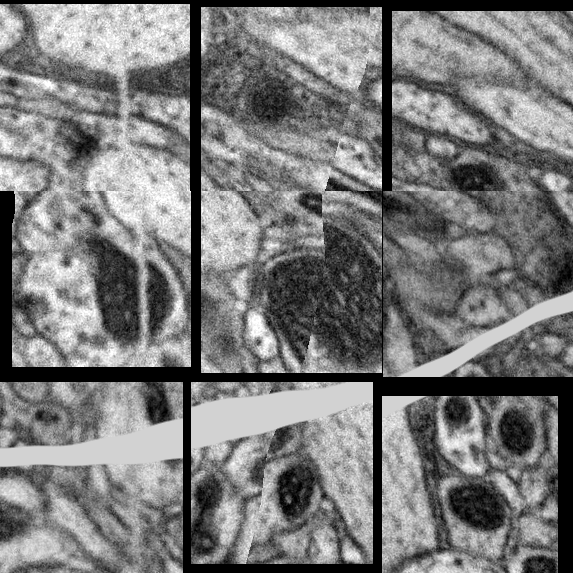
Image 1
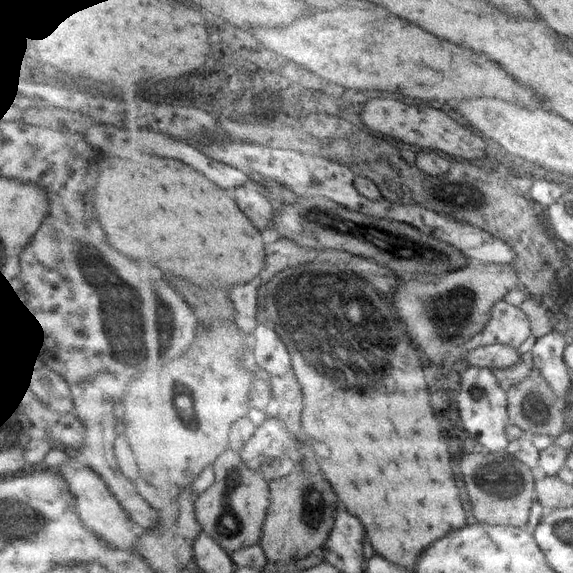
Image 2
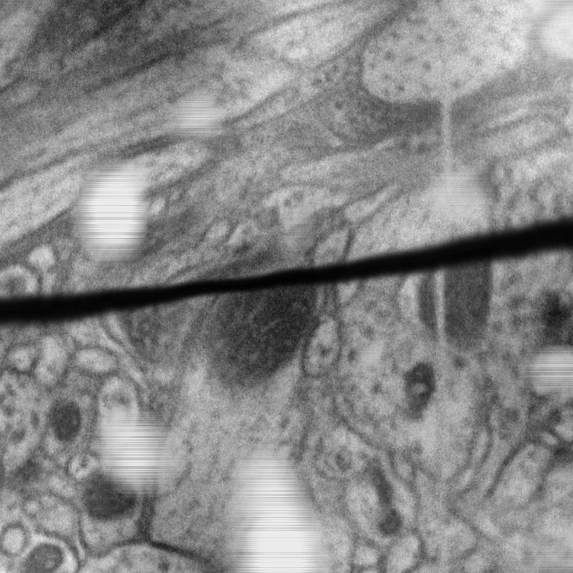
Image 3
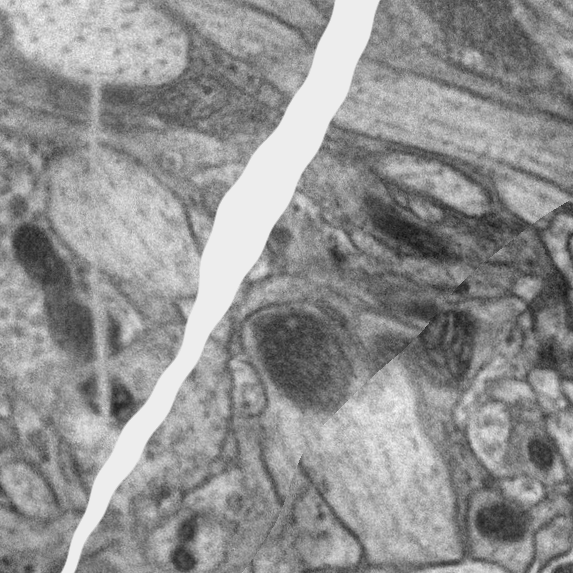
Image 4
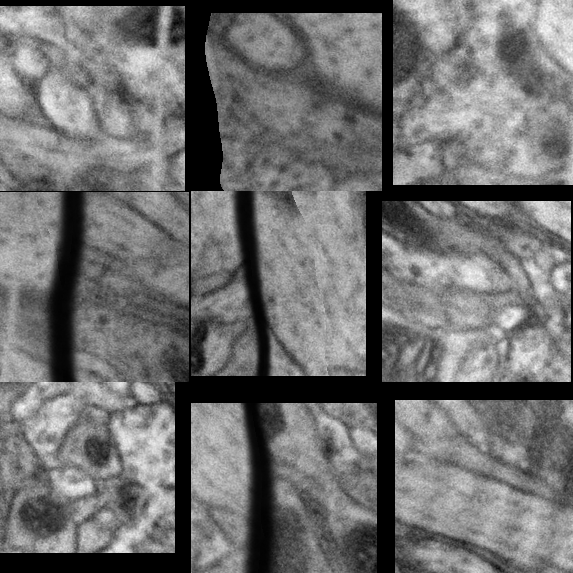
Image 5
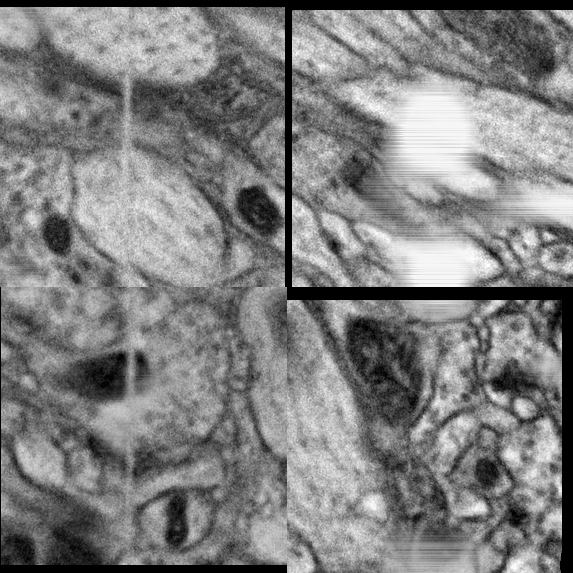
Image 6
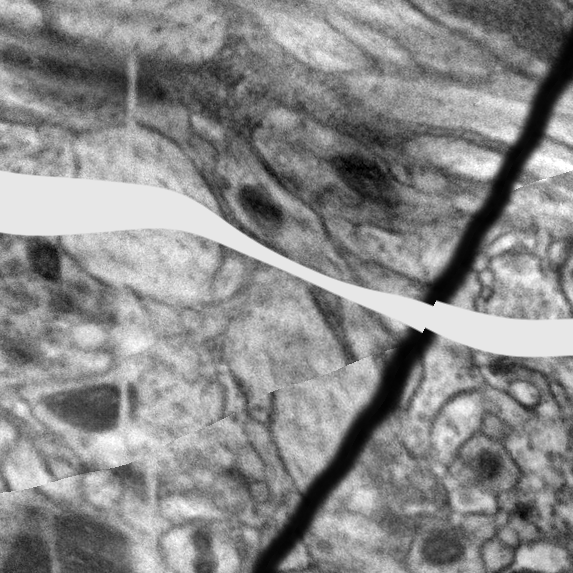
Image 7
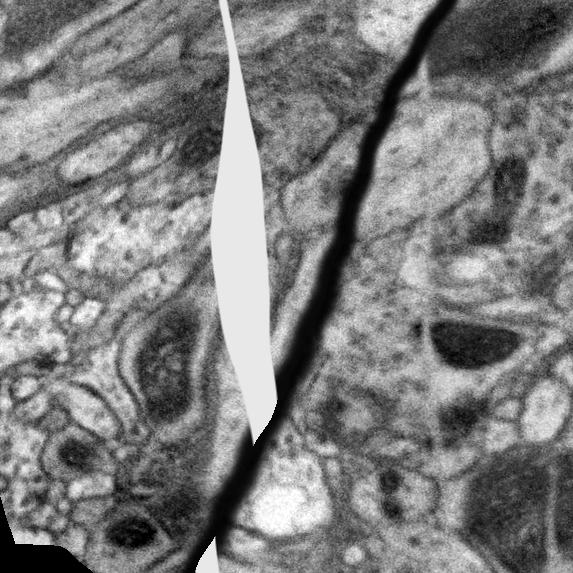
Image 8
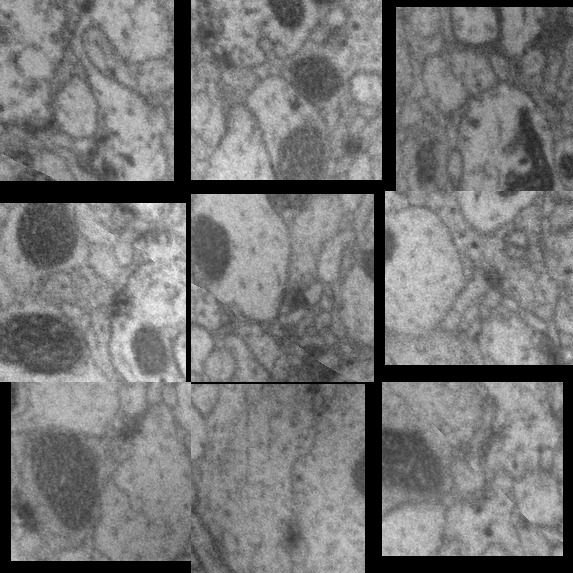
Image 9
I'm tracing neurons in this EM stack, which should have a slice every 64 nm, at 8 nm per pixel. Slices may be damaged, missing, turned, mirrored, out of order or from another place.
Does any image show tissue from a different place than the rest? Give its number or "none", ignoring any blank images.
9

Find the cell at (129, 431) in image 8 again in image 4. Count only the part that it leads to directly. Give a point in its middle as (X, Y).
(509, 360)

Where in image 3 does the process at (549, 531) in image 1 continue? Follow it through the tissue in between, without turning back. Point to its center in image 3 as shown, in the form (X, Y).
(61, 520)

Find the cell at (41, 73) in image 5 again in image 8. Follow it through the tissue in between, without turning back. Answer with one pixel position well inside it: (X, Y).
(570, 367)

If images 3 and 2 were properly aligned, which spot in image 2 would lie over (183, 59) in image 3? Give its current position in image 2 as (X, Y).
(385, 25)

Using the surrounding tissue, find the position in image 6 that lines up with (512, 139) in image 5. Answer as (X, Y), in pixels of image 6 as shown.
(71, 314)

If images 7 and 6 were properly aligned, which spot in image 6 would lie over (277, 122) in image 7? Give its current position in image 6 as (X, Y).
(273, 130)

